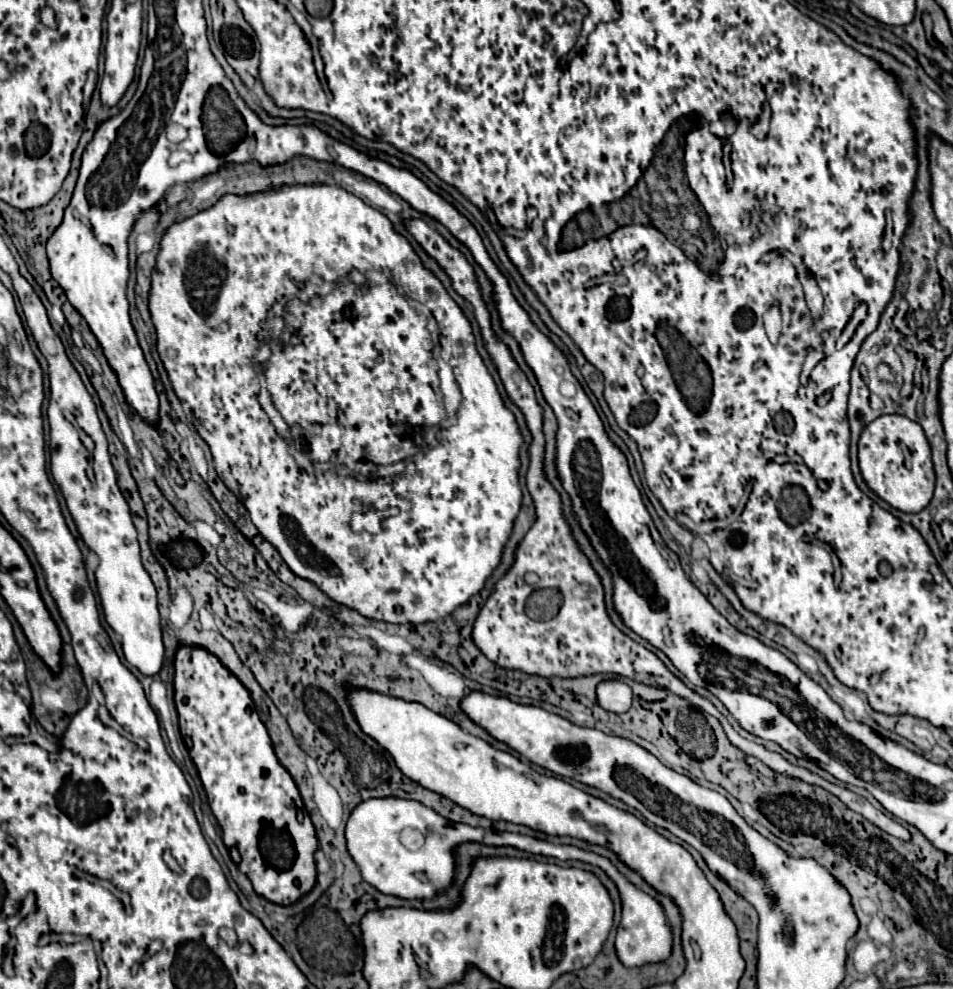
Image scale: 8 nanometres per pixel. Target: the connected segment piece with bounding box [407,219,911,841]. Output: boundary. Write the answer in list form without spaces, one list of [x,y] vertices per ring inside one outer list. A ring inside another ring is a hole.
[[[423,219],[407,221],[407,229],[417,239],[417,243],[431,257],[435,257],[437,263],[445,269],[445,273],[453,281],[453,289],[475,307],[475,317],[477,317],[477,321],[481,325],[483,339],[487,343],[487,351],[491,353],[491,357],[493,357],[493,361],[495,361],[495,365],[499,369],[501,381],[503,381],[509,397],[523,411],[525,421],[527,421],[527,425],[529,425],[529,429],[533,433],[533,445],[529,449],[531,465],[529,465],[529,471],[527,471],[527,487],[529,487],[529,493],[531,493],[531,497],[535,501],[537,519],[535,519],[531,531],[525,535],[523,543],[515,551],[515,565],[513,565],[513,569],[495,585],[495,591],[491,593],[491,597],[483,605],[483,609],[477,615],[477,621],[473,625],[473,641],[483,651],[483,655],[487,659],[491,659],[493,663],[505,667],[505,669],[519,669],[519,671],[525,671],[529,675],[541,675],[541,677],[553,677],[553,675],[559,675],[559,677],[583,677],[583,675],[593,675],[593,673],[613,673],[613,675],[635,679],[635,681],[645,683],[645,685],[665,687],[665,689],[673,691],[675,695],[681,695],[681,697],[689,699],[695,707],[715,715],[721,721],[721,725],[725,727],[725,733],[731,739],[731,743],[737,745],[741,751],[761,759],[767,767],[771,767],[777,773],[799,777],[805,783],[819,785],[819,787],[831,791],[851,811],[863,815],[865,819],[875,823],[885,833],[889,833],[893,837],[899,837],[903,841],[911,841],[911,833],[901,823],[893,821],[883,811],[875,809],[865,797],[861,797],[861,795],[857,795],[857,793],[853,793],[853,791],[849,791],[845,787],[839,787],[839,785],[835,785],[835,783],[815,775],[809,769],[803,769],[803,767],[797,767],[797,765],[789,763],[781,753],[773,753],[773,751],[765,749],[763,745],[741,737],[731,727],[731,723],[725,719],[725,715],[721,715],[717,711],[717,707],[709,699],[705,699],[699,693],[691,691],[681,679],[677,679],[665,667],[665,663],[653,651],[641,647],[639,643],[635,643],[631,637],[627,637],[625,633],[621,633],[613,625],[613,621],[611,621],[611,617],[609,617],[609,613],[605,609],[605,593],[603,593],[601,579],[595,573],[595,569],[591,567],[591,561],[579,549],[575,537],[573,537],[573,531],[571,531],[569,523],[563,517],[561,497],[559,497],[555,487],[545,477],[545,469],[543,469],[543,459],[545,459],[543,409],[537,403],[533,385],[529,383],[527,375],[519,369],[519,365],[513,359],[509,347],[503,341],[499,341],[495,331],[491,329],[491,321],[489,321],[491,315],[489,315],[489,309],[487,309],[487,305],[485,305],[485,301],[481,297],[481,289],[479,289],[473,265],[465,259],[465,255],[459,249],[451,247]],[[529,573],[539,577],[539,585],[537,587],[555,587],[555,589],[559,589],[563,593],[563,605],[561,605],[559,613],[551,621],[533,621],[525,613],[525,601],[533,593],[533,585],[529,585],[525,581],[525,575],[529,575]]]

